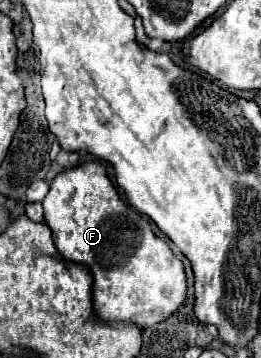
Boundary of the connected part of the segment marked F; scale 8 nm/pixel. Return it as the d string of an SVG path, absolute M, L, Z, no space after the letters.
M86 162L58 174L50 184L50 192L44 198L42 206L44 220L52 230L58 252L66 260L86 266L94 278L92 306L96 316L102 316L110 322L128 322L136 324L138 328L148 328L170 318L184 304L186 274L182 262L174 256L170 246L152 232L150 222L134 208L128 208L126 202L122 202L122 196L108 178L106 166L102 162Z

